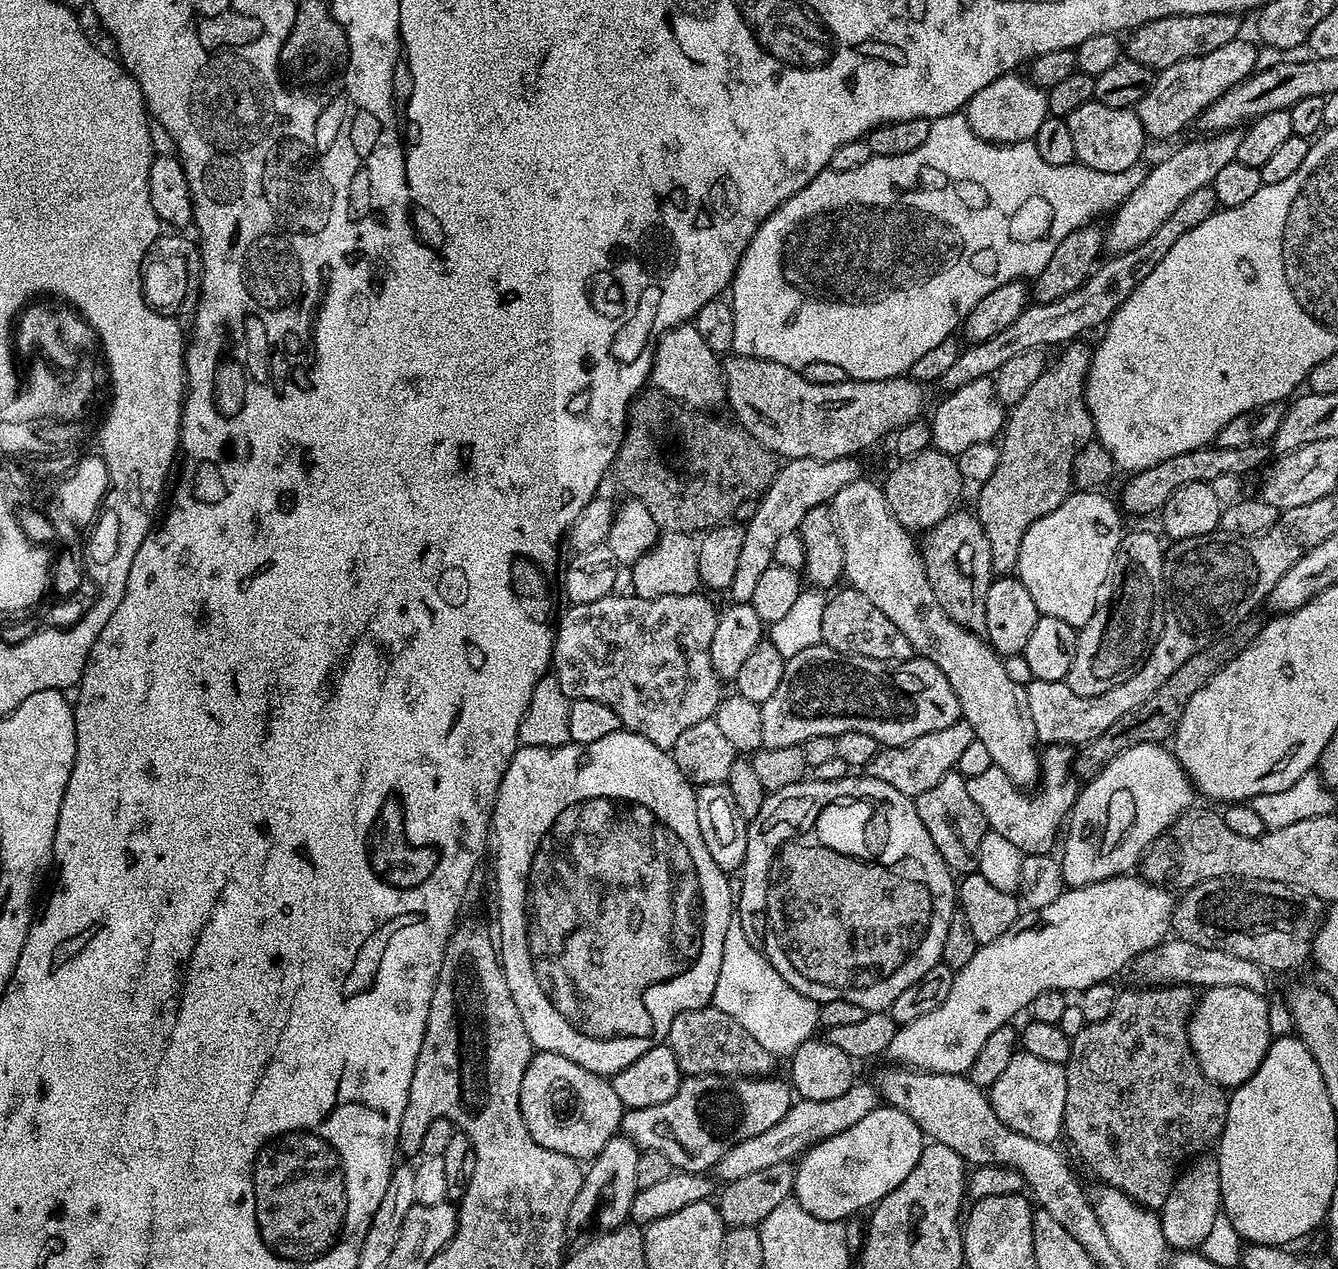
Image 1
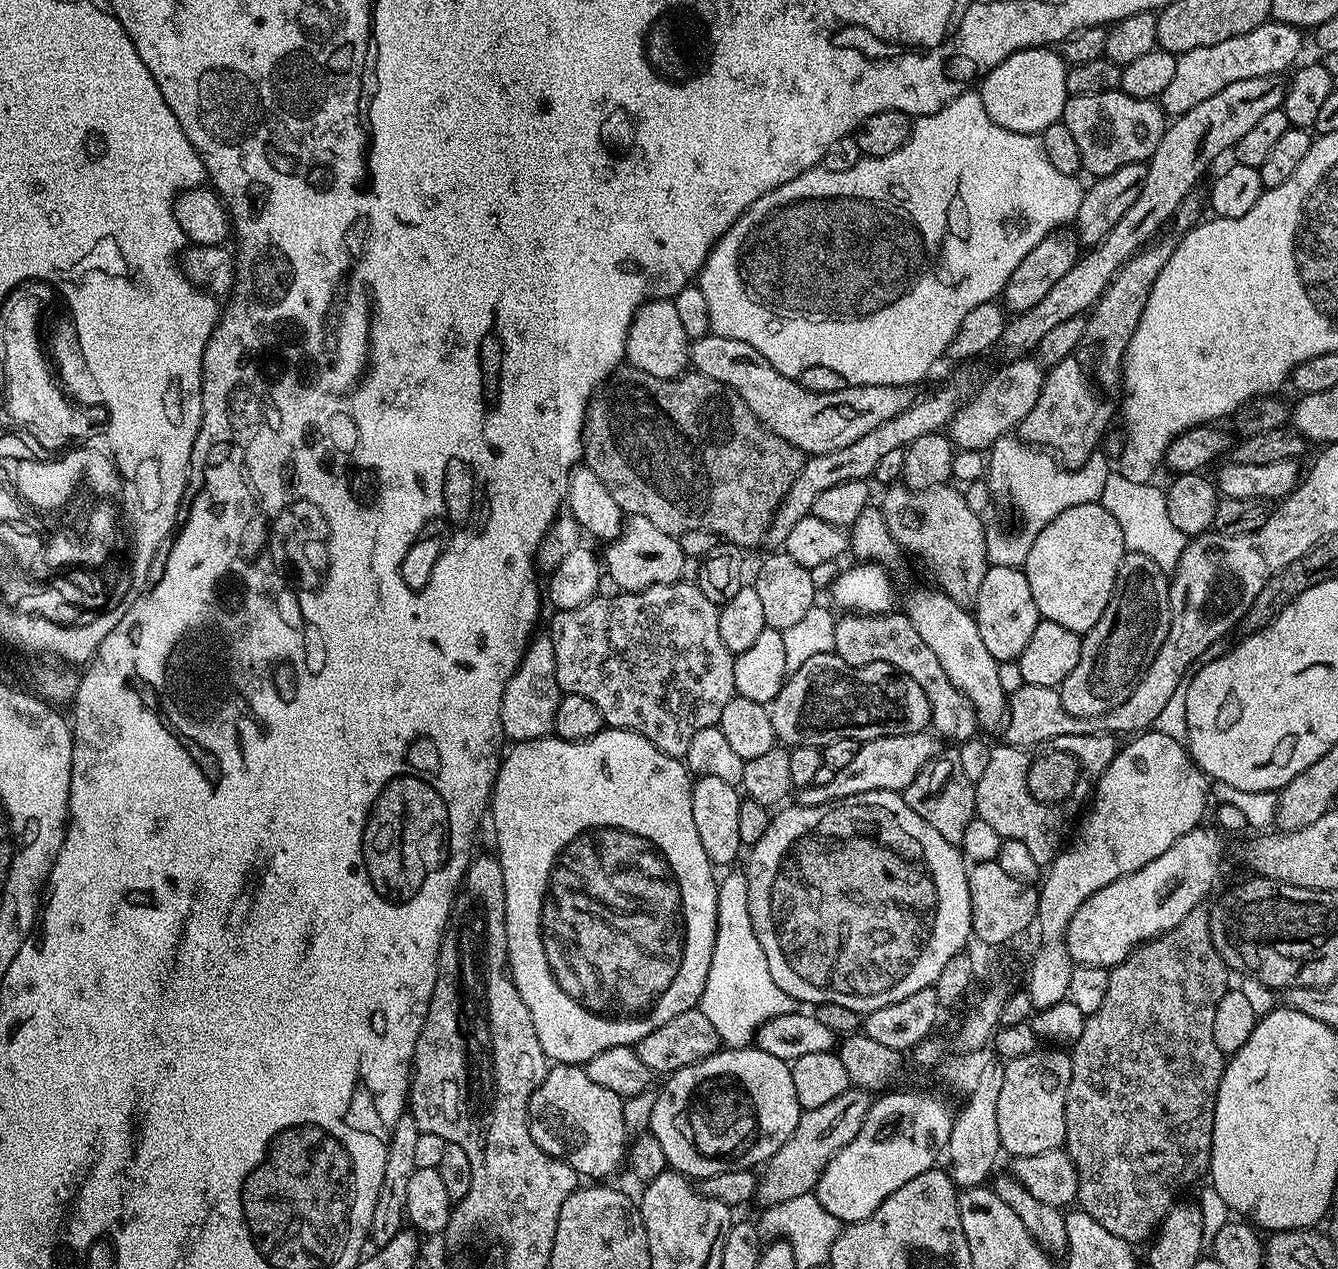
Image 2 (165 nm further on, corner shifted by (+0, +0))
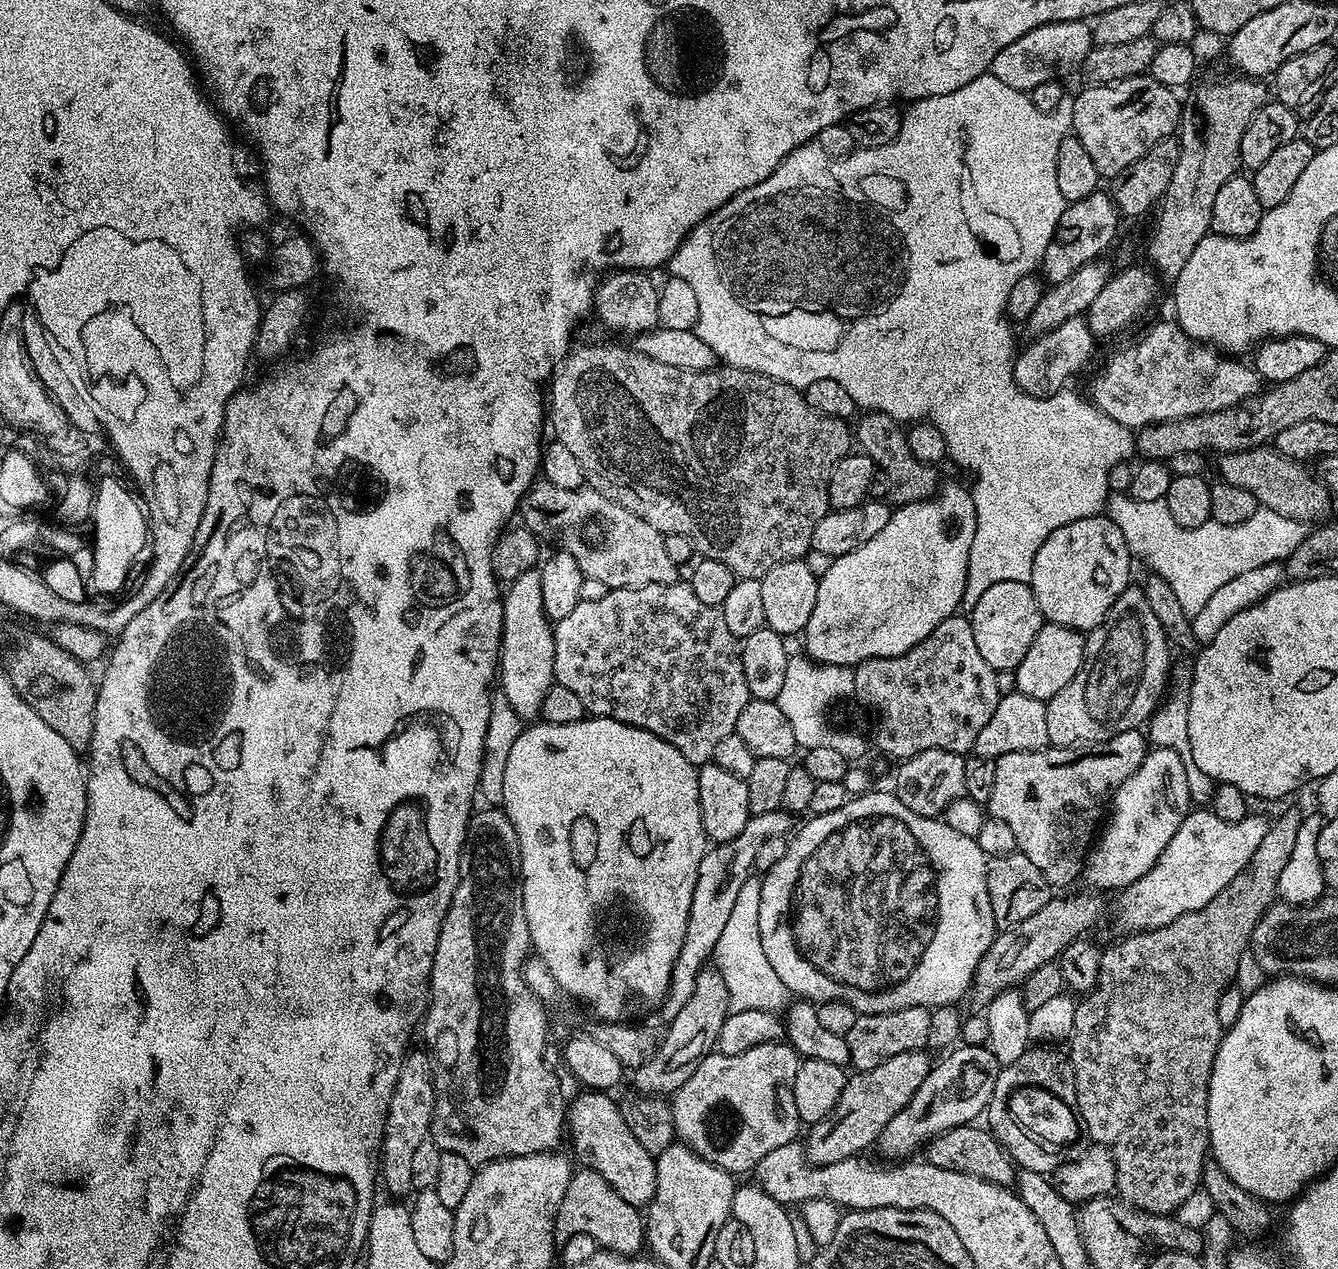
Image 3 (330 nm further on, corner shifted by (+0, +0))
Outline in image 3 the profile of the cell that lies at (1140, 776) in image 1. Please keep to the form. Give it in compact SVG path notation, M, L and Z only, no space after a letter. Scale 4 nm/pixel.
M1149 747L1142 758L1142 766L1138 766L1138 770L1134 770L1134 774L1130 774L1112 795L1112 817L1109 820L1107 817L1084 862L1082 880L1089 884L1085 885L1092 890L1122 890L1138 882L1138 878L1158 862L1170 838L1178 834L1178 826L1182 826L1188 817L1191 804L1186 766L1180 755L1169 748Z

